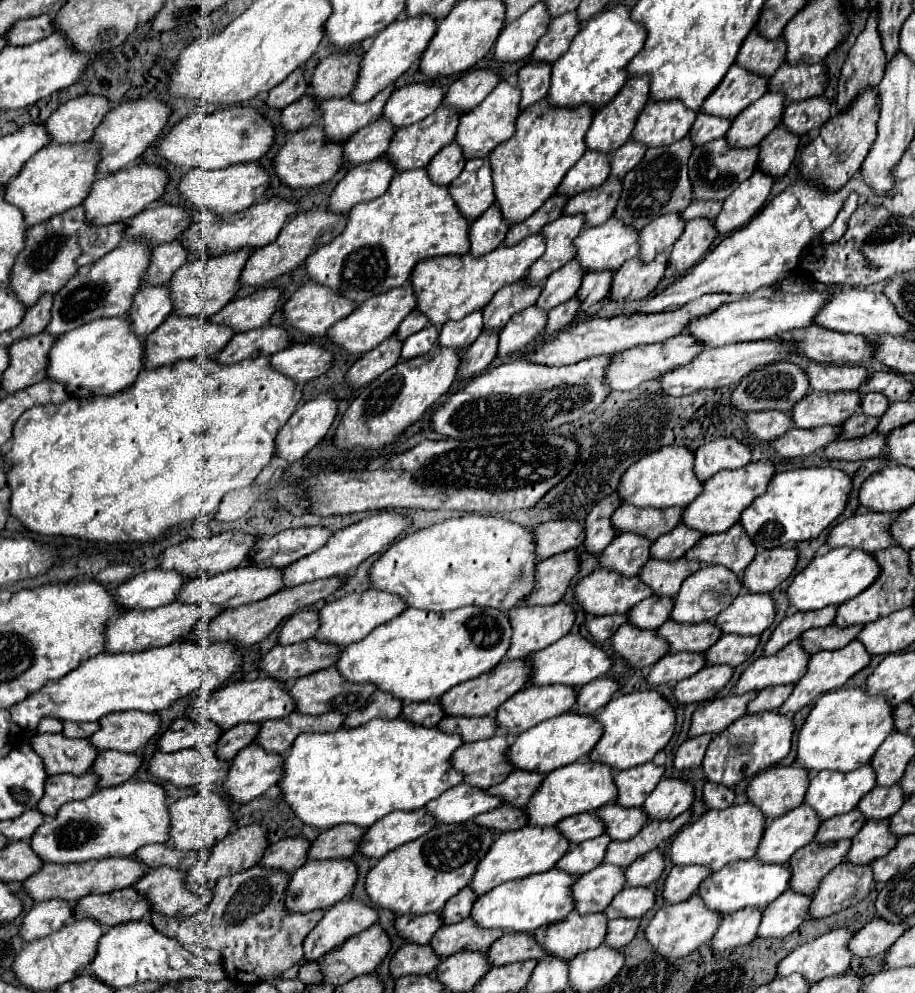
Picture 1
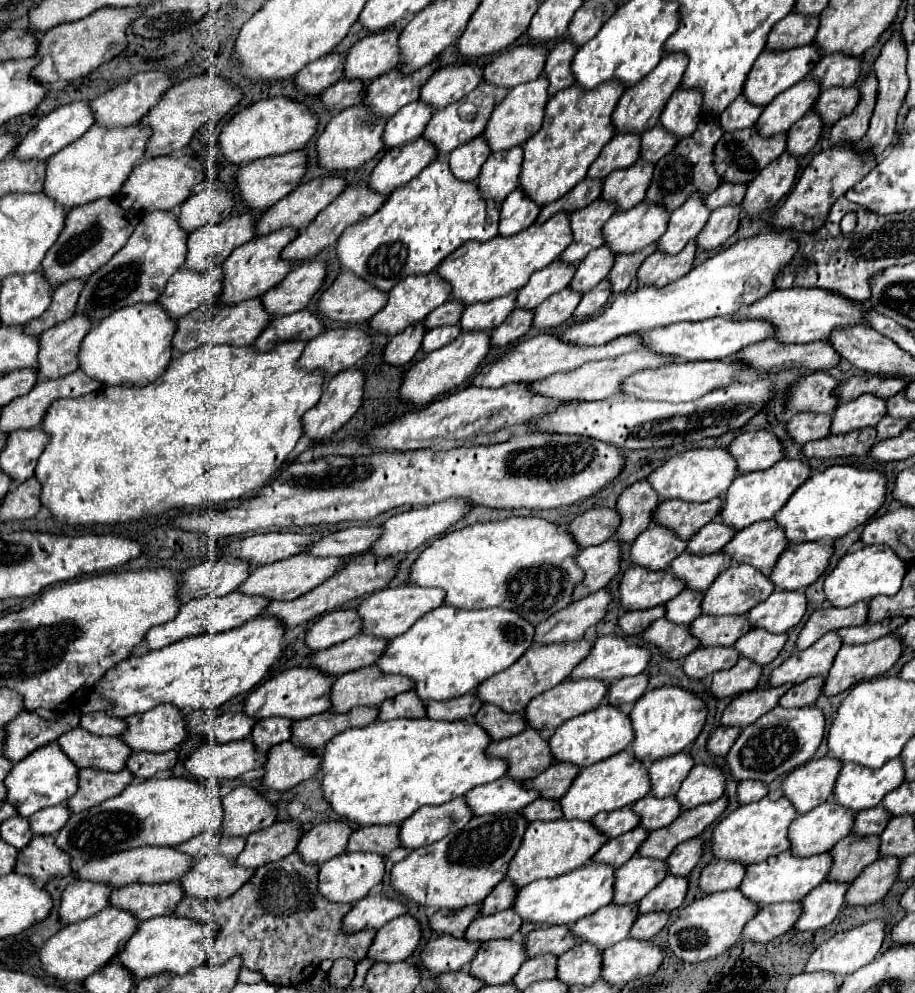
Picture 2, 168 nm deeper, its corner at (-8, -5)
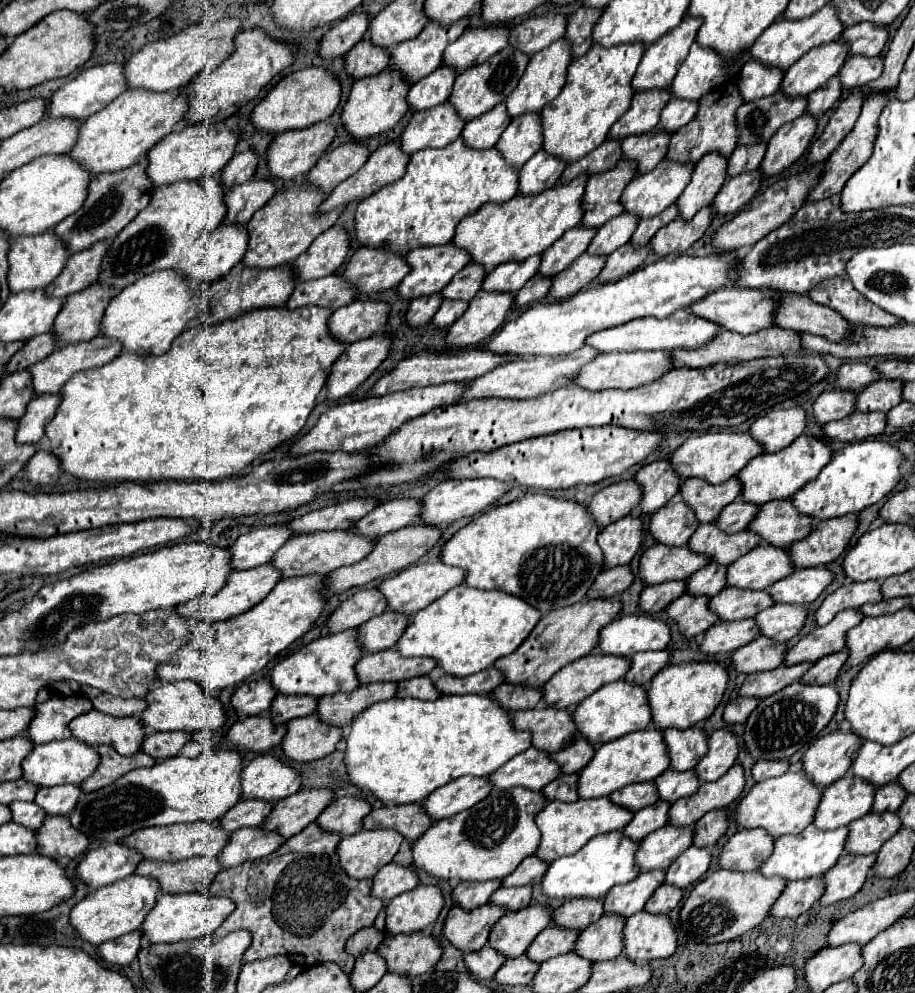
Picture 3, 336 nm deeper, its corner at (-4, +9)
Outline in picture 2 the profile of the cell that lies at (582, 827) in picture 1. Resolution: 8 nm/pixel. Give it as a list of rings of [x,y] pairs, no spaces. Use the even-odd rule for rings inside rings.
[[[624,807],[624,809],[616,809],[612,813],[600,813],[592,819],[592,823],[606,835],[606,837],[618,837],[634,827],[638,827],[640,823],[640,815],[636,815],[632,811],[632,807]]]

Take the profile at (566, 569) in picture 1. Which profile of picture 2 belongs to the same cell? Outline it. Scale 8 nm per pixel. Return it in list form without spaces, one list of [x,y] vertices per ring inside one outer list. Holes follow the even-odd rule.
[[[610,539],[602,545],[586,547],[580,551],[576,561],[586,573],[582,585],[578,585],[574,591],[574,599],[578,601],[584,595],[590,595],[590,593],[606,587],[618,575],[620,561],[622,561],[620,543],[616,539]]]

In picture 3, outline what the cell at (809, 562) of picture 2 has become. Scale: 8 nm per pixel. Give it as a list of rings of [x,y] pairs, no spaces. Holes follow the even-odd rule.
[[[856,515],[838,517],[832,521],[816,521],[808,537],[792,543],[788,557],[796,569],[820,567],[832,563],[848,545],[856,531]]]

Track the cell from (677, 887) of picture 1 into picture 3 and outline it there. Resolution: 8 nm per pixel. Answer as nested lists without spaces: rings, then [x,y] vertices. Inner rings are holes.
[[[740,829],[722,847],[718,867],[728,871],[756,871],[772,851],[772,837],[764,829]]]

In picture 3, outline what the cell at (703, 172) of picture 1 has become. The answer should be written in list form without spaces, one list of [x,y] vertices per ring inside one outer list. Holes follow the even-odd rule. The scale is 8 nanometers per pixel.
[[[780,91],[770,97],[744,103],[736,111],[738,145],[766,143],[782,125],[794,121],[804,113],[806,97],[786,99]]]

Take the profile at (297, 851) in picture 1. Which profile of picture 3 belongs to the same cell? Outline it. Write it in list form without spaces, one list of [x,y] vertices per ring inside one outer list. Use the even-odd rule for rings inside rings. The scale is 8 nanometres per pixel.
[[[342,797],[332,801],[316,819],[320,829],[328,833],[338,833],[340,837],[358,833],[360,821],[364,815],[370,813],[370,805],[360,797]]]

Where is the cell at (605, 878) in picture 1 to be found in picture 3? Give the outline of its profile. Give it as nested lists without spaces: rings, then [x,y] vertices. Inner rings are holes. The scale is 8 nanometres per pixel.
[[[662,827],[644,841],[640,841],[640,847],[634,853],[636,867],[640,873],[652,871],[652,869],[668,869],[668,865],[692,845],[692,827],[676,829],[676,827]]]

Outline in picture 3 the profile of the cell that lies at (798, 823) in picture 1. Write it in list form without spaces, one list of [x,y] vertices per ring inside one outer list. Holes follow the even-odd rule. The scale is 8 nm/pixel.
[[[844,775],[822,791],[812,825],[826,831],[844,827],[850,821],[864,817],[872,807],[874,791],[876,789],[872,789],[872,785],[864,785],[864,781],[852,781],[852,777]]]

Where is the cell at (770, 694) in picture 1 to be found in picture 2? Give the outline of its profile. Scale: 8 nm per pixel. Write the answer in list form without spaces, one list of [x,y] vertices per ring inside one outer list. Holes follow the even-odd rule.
[[[812,677],[808,681],[804,681],[804,683],[798,683],[780,699],[780,705],[782,707],[814,705],[816,699],[822,693],[822,685],[824,685],[824,677]]]

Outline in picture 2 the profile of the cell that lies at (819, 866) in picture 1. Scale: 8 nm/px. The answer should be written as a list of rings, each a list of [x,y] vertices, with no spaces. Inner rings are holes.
[[[848,835],[842,841],[834,845],[830,855],[834,857],[834,865],[828,873],[828,881],[838,881],[838,883],[852,883],[868,867],[874,863],[880,855],[880,837],[858,837],[858,835]]]

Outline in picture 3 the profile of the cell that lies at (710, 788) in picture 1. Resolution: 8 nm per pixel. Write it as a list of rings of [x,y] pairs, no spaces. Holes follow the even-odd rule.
[[[758,761],[752,767],[752,779],[756,783],[762,783],[770,777],[778,777],[784,775],[788,771],[788,761]]]

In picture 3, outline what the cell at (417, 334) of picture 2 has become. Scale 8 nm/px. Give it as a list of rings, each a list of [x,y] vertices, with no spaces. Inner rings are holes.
[[[434,293],[432,297],[420,297],[420,299],[412,301],[410,309],[408,309],[406,317],[404,317],[406,323],[410,327],[422,327],[422,325],[426,325],[434,317],[434,313],[438,311],[440,303],[442,303],[440,293]]]

